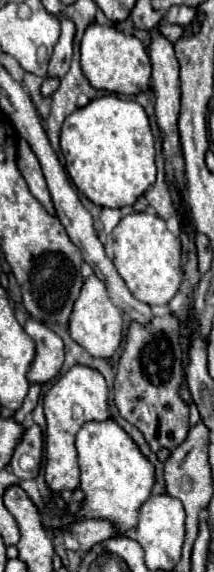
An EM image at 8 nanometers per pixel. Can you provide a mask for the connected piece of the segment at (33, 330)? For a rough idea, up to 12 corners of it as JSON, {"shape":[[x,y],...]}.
{"shape":[[28,318],[36,342],[28,380],[44,384],[62,368],[64,342],[46,324]]}

